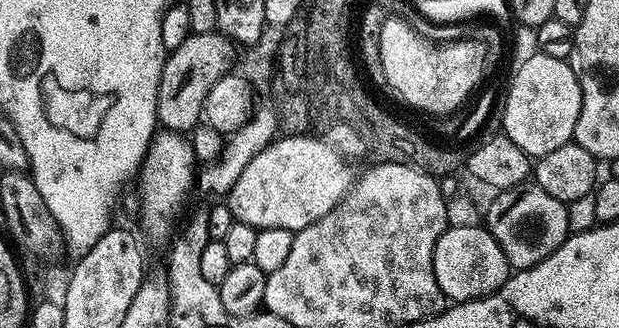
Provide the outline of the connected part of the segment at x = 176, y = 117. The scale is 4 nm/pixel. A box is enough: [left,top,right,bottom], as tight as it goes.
[158,33,231,135]

